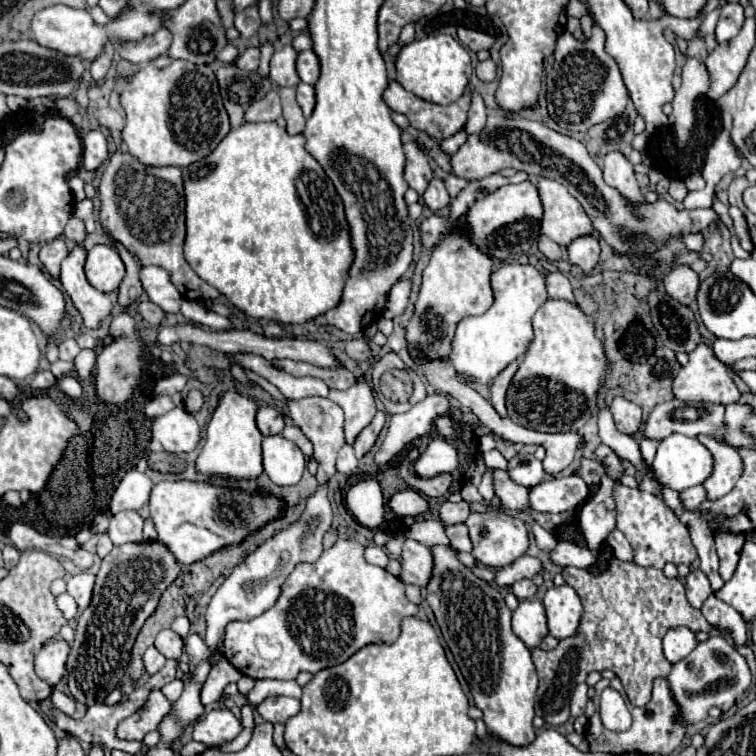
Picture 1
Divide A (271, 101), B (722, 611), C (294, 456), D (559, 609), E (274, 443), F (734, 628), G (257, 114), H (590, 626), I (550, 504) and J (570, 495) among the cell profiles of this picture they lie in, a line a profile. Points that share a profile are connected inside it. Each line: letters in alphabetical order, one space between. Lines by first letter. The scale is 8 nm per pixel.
A G
B F
C E
D
H
I J

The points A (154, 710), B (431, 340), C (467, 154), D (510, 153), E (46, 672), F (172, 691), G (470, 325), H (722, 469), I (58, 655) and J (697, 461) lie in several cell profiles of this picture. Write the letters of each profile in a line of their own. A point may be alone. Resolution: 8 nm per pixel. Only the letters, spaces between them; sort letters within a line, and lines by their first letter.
A
B
C D
E I
F
G
H
J

